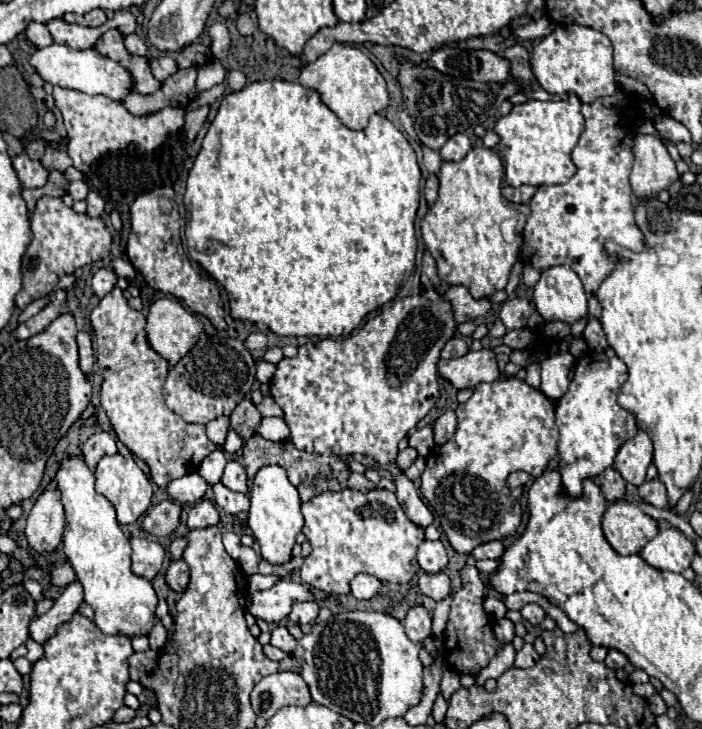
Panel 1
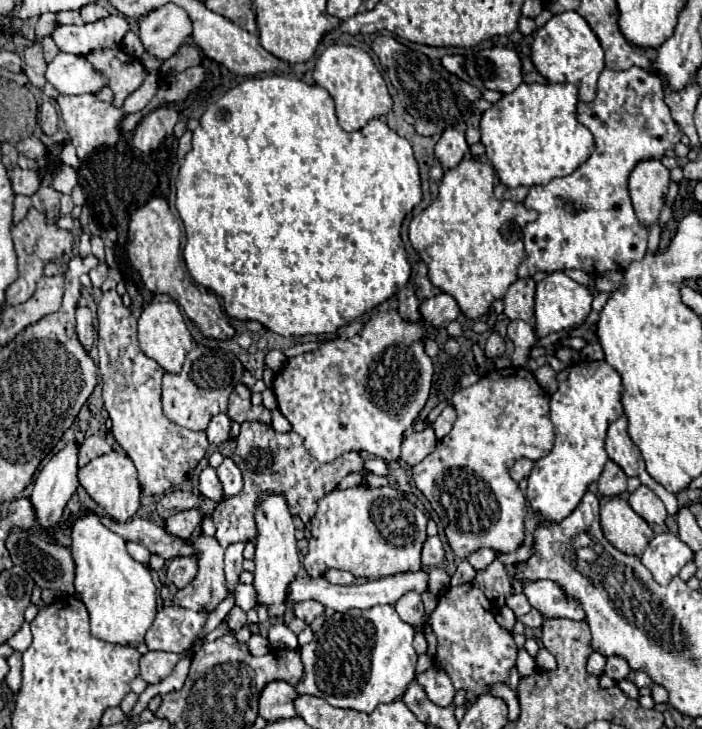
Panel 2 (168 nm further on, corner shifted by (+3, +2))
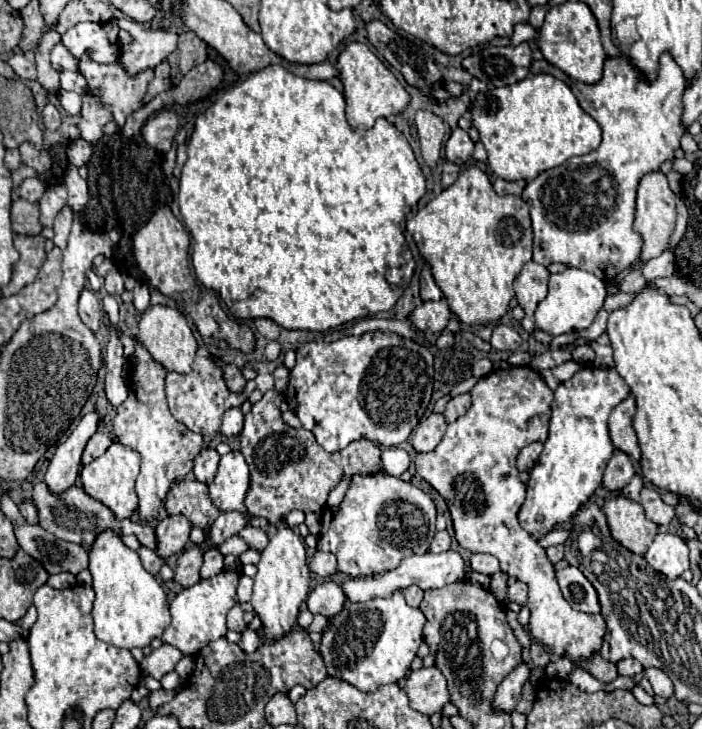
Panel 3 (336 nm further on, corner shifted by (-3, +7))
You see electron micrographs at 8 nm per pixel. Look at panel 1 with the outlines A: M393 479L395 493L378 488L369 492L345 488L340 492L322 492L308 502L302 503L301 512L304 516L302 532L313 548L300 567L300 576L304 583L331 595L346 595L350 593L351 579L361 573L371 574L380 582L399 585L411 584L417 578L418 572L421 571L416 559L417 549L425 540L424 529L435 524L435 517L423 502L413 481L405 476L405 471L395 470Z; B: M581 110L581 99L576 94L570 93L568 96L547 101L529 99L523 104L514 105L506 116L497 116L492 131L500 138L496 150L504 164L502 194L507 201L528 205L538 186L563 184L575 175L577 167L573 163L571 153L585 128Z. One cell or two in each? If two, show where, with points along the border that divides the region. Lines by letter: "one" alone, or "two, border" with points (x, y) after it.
A: two, border (395, 493), (403, 511), (423, 529)
B: two, border (503, 184), (505, 183), (512, 187), (530, 184), (536, 187)

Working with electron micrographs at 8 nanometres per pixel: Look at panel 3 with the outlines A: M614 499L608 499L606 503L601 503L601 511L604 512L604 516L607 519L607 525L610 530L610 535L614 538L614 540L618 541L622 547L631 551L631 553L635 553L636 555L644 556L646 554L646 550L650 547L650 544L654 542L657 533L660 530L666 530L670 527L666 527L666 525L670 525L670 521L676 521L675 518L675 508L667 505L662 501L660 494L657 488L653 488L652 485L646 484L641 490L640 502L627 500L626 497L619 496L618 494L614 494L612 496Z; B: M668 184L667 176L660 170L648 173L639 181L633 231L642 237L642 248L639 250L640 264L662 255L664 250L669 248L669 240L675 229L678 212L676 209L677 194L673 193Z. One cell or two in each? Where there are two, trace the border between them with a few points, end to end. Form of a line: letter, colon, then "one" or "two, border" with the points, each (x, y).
A: two, border (640, 502), (643, 513), (660, 529)
B: one

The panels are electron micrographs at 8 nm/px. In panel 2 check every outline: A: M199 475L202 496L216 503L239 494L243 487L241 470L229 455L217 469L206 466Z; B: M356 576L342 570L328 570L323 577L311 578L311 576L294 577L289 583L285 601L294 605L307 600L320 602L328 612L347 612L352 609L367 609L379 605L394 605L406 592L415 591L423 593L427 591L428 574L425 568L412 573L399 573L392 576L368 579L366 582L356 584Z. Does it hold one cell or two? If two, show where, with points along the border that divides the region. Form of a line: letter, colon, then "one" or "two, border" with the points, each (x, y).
A: two, border (216, 469), (217, 478), (225, 498)
B: two, border (323, 577), (332, 583), (341, 585), (354, 583)

